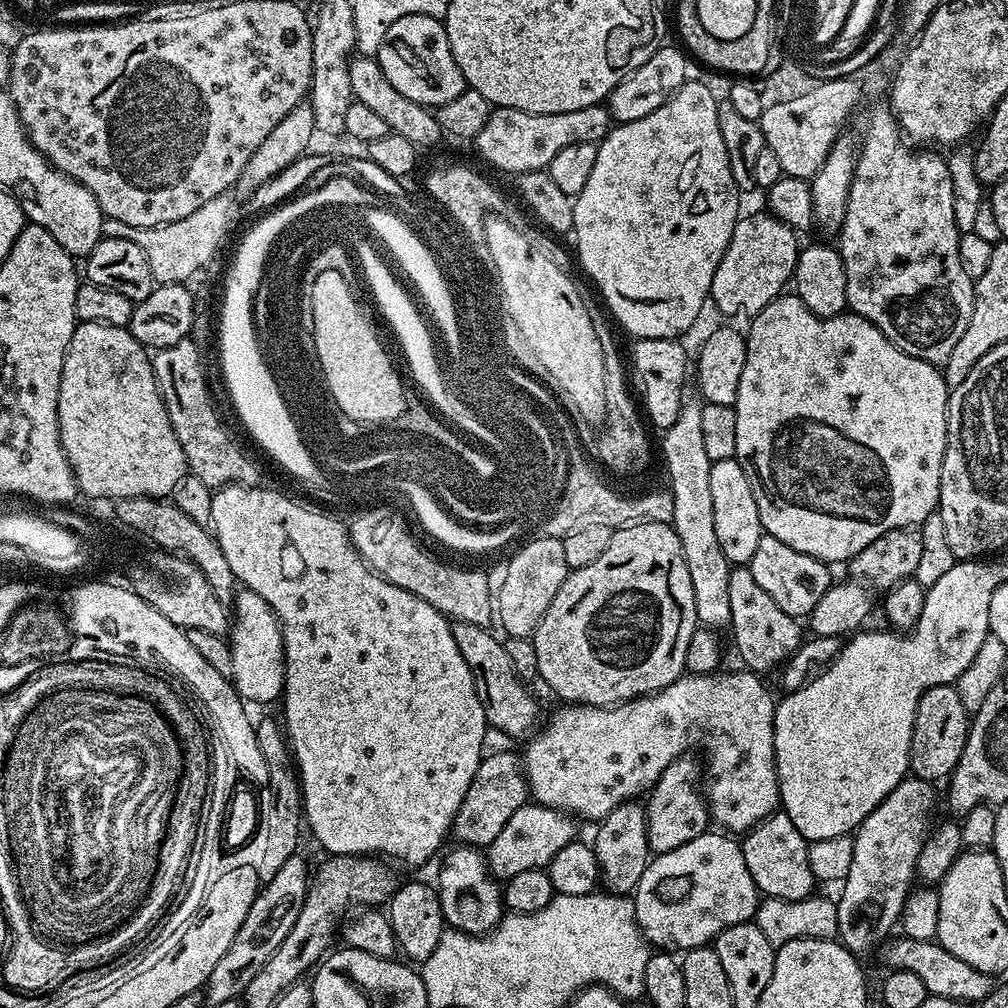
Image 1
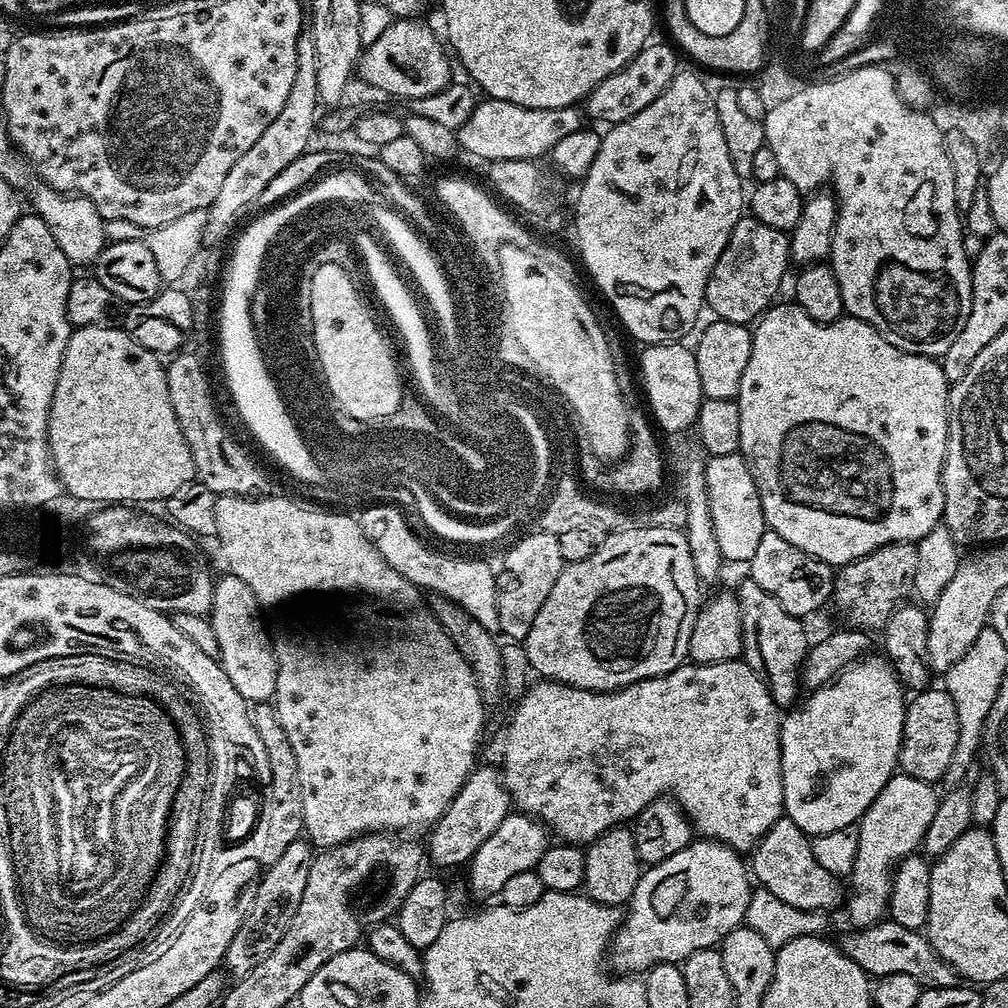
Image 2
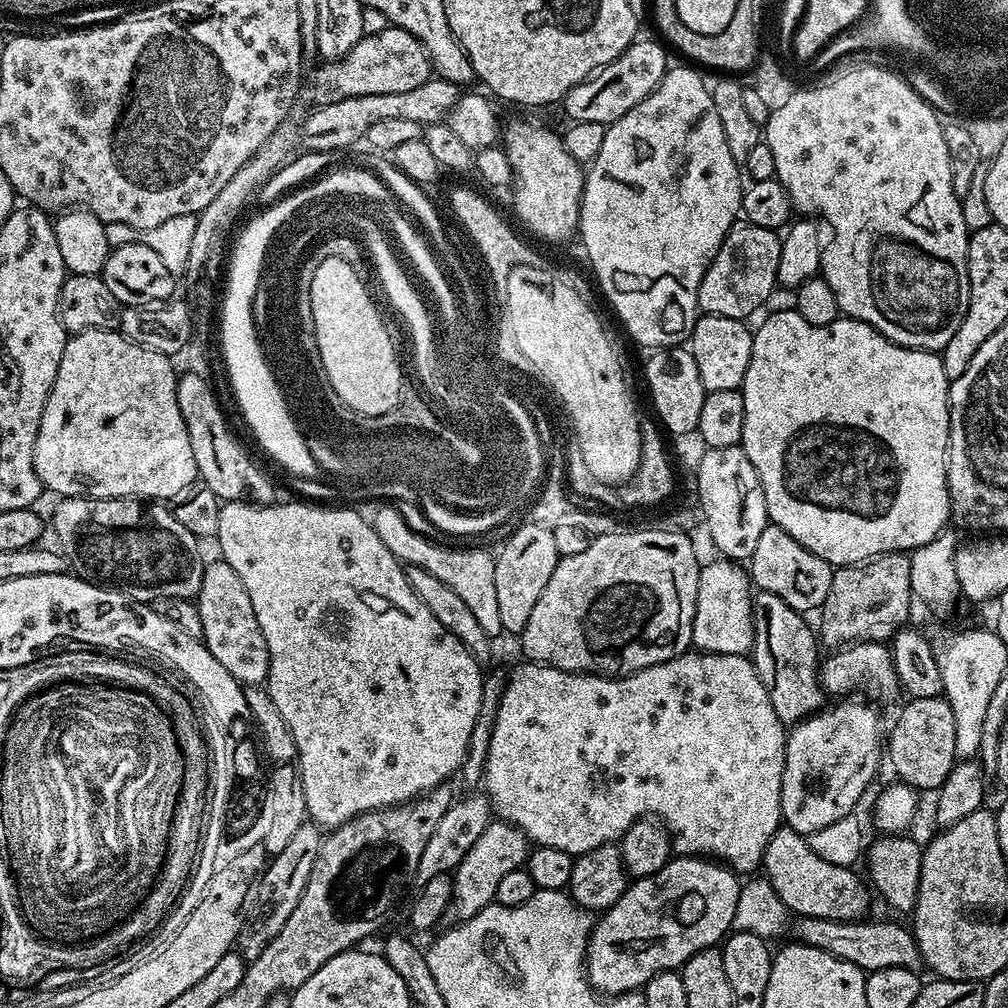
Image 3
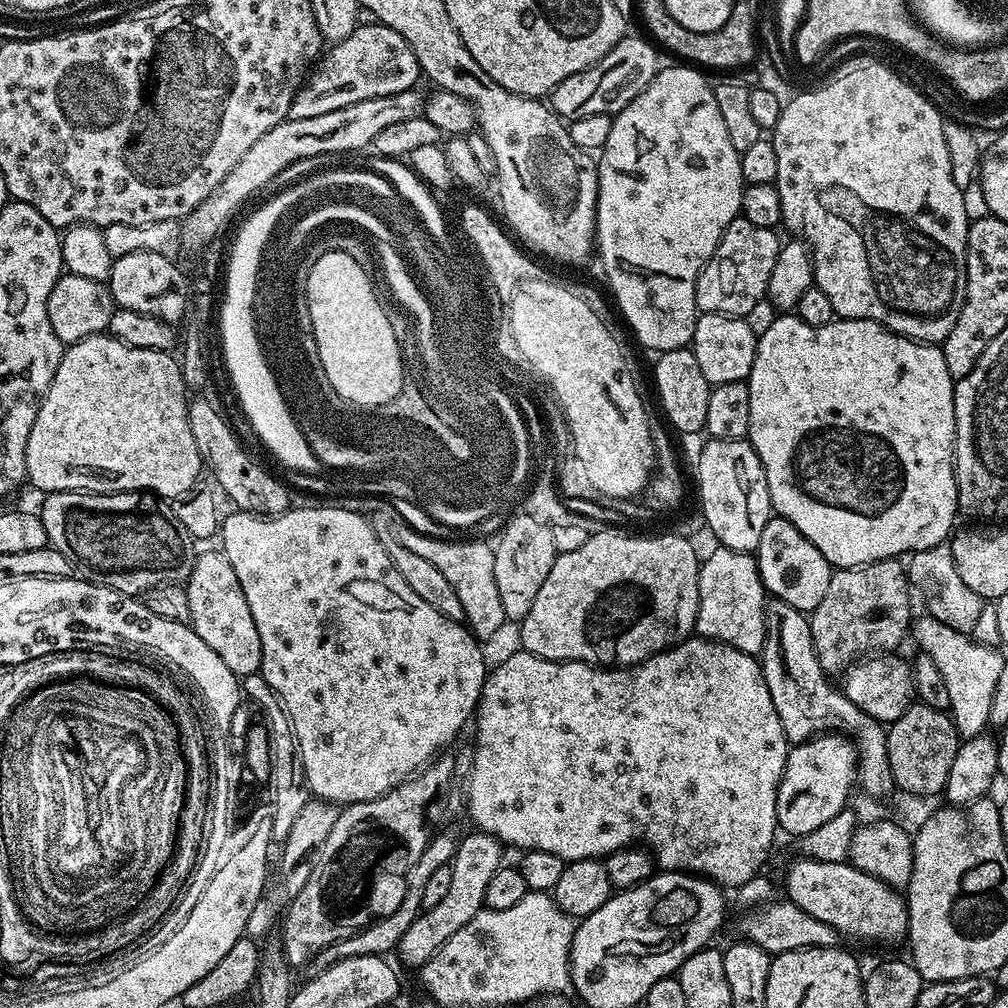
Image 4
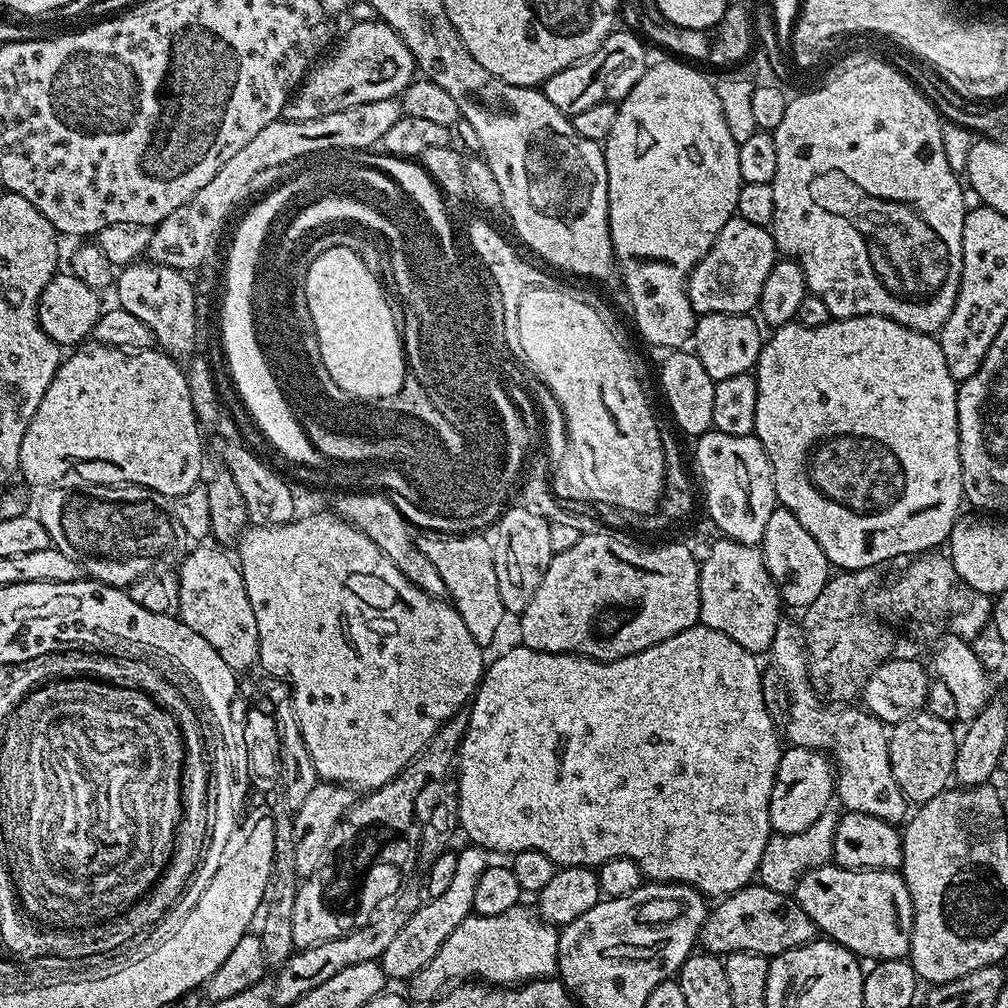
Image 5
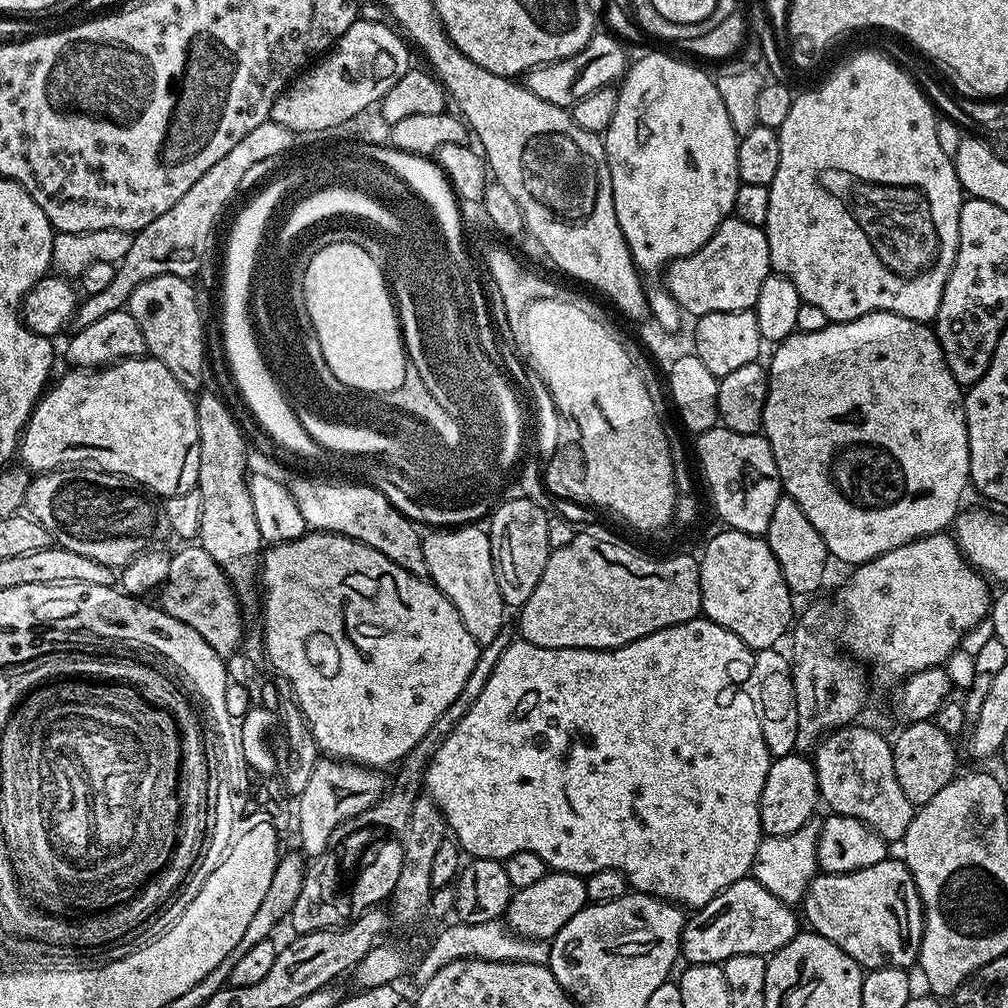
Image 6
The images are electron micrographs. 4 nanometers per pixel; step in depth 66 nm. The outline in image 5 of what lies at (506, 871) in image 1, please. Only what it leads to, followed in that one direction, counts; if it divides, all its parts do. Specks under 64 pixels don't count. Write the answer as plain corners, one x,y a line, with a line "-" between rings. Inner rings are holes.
467,847
456,852
458,867
454,870
450,887
443,894
425,899
414,918
410,918
410,922
402,926
398,938
394,938
394,942
390,942
390,946
386,946
386,950
380,955
378,963
389,981
411,980
414,974
418,974
418,970
422,970
422,966
426,966
426,962
430,962
430,958
434,958
434,954
438,954
438,950
442,950
442,942
446,942
446,938
454,934
455,928
467,916
473,915
474,890
478,886
478,878
482,878
484,871
490,867
490,856
483,848

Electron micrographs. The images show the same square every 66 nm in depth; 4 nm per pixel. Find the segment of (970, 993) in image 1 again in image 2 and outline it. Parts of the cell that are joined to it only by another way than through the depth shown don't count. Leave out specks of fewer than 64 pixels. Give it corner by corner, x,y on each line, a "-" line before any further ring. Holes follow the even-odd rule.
885,918
869,928
848,930
838,947
845,956
850,957
869,977
879,978
886,974
910,974
914,982
925,988
949,988
958,982
954,969
943,960
930,946
927,935
920,930
906,930
906,926
898,926
891,918

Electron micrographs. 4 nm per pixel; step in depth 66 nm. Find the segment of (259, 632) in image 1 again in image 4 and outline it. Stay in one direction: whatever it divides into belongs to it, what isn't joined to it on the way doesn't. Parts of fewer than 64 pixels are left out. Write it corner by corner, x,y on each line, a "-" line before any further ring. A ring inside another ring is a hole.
201,551
196,557
192,574
186,581
190,614
190,627
230,666
230,670
239,678
255,676
259,673
262,662
262,642
258,638
258,626
254,626
254,614
250,614
250,606
246,602
246,594
242,594
242,586
238,582
238,574
234,574
234,566
225,558
223,551

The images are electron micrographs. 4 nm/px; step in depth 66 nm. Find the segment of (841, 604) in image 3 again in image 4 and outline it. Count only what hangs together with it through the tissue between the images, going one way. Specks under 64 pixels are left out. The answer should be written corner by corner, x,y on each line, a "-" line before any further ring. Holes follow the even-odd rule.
893,558
890,560
879,560
878,562
870,562
862,566
854,566
853,568
837,568
832,573
830,578
830,587
826,589
826,594
822,598
822,602
818,602
818,606
810,614
810,623
812,625
812,641
814,642
814,650
818,662
822,666
825,674
843,673
849,664
857,663
861,658
867,657
869,654
892,654
897,651
896,648
905,639
910,636
910,625
914,619
914,611
912,612
912,600
908,597
908,590
910,591
909,577
905,565
899,559

